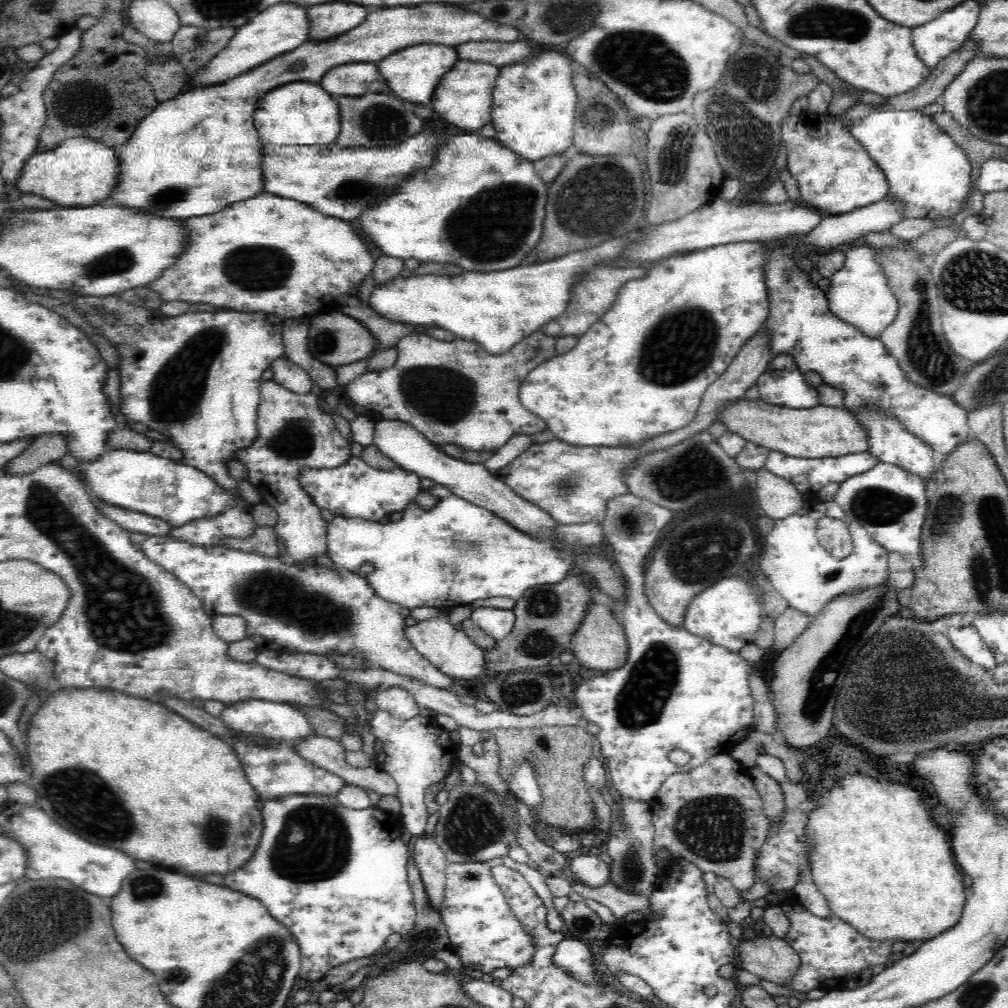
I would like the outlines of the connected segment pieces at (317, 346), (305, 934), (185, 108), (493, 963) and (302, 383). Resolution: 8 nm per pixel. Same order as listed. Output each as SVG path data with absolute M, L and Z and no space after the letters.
M332 310L332 314L316 315L316 318L312 318L312 326L309 326L307 339L310 355L319 363L324 363L333 368L362 360L376 346L372 333L366 327L350 316L338 314L338 310Z
M285 795L284 798L270 799L263 801L263 830L260 838L260 846L254 856L247 861L241 869L224 875L224 884L228 888L234 888L250 898L260 900L267 912L279 923L290 928L292 936L298 940L300 954L302 954L302 968L300 968L300 978L309 982L321 979L326 972L330 972L336 966L348 964L347 962L358 960L359 958L371 957L379 951L386 943L391 934L400 934L402 937L409 934L414 929L416 910L413 899L413 892L409 885L407 873L408 859L412 858L410 847L400 839L403 833L402 828L397 823L397 817L380 810L377 806L357 811L342 806L335 796L328 795Z
M420 3L408 7L389 7L370 9L366 20L356 28L325 40L308 40L304 44L277 56L248 72L242 72L228 83L211 87L184 90L173 99L161 102L150 116L146 116L132 138L128 138L118 150L119 172L116 173L115 188L112 189L110 200L118 207L138 208L148 214L168 216L168 218L192 218L202 214L214 214L226 208L232 202L248 200L265 192L263 187L262 149L263 142L253 123L253 114L258 100L274 88L287 83L321 82L323 76L334 67L358 62L377 63L390 56L390 52L419 44L450 44L458 46L464 42L494 42L511 43L521 39L517 28L502 26L498 22L488 22L478 12L470 12L450 3Z
M508 855L484 862L449 863L445 870L446 888L441 920L450 938L450 949L460 957L464 967L482 973L490 973L498 968L510 970L524 967L534 955L532 934L519 925L519 920L510 911L505 896L491 873L498 865L507 866L520 873L544 904L548 929L551 932L564 931L562 918L552 901L555 896L549 889L547 877L538 869L517 863Z
M284 356L276 359L271 364L271 369L274 372L272 380L286 390L298 395L306 395L312 390L313 380L298 361L291 361Z

